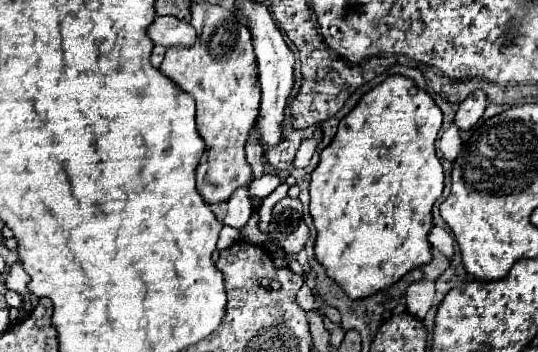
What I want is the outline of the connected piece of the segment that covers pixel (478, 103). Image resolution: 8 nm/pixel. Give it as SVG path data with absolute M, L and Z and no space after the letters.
M476 89L472 95L468 95L468 97L460 103L460 107L458 107L456 115L454 115L454 125L456 125L458 129L464 129L464 131L472 129L472 127L478 123L478 119L482 117L486 105L488 105L486 93L484 93L482 89Z

